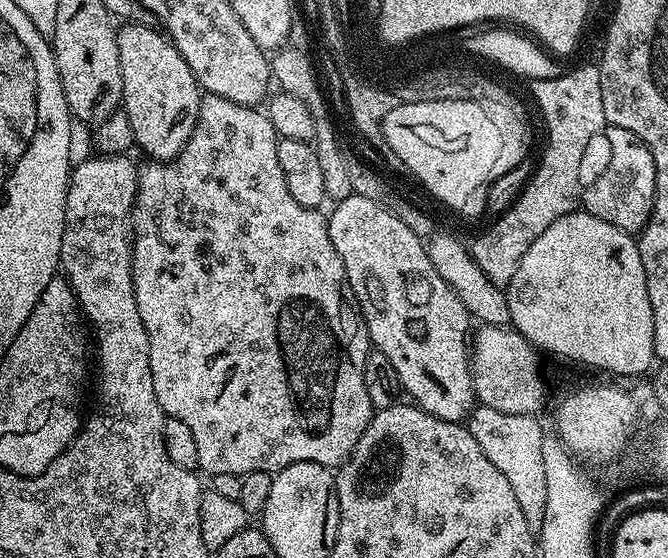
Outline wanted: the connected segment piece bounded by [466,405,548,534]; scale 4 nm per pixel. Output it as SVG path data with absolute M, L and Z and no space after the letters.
M479 405L469 413L466 422L466 427L474 435L474 440L478 442L486 458L509 479L510 486L517 495L518 506L525 515L526 524L534 534L538 534L543 526L548 501L542 459L542 440L545 433L538 421L537 417L506 414L493 407Z

